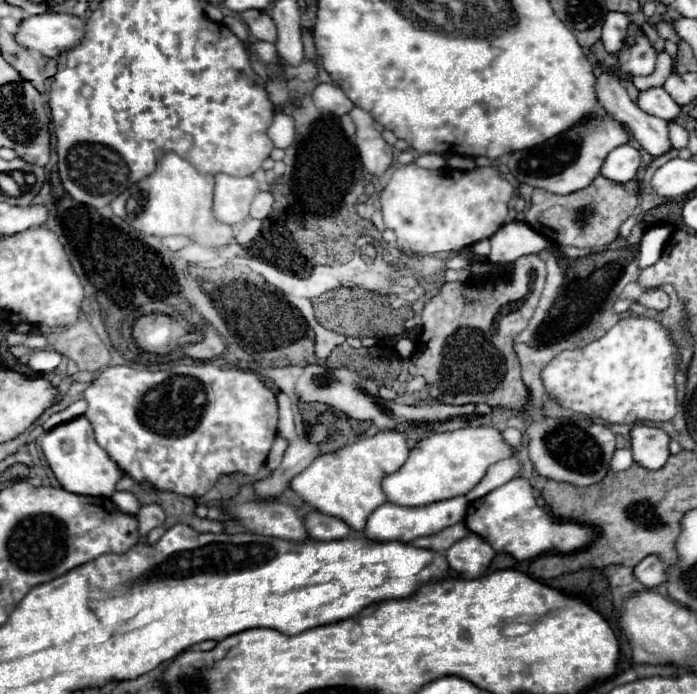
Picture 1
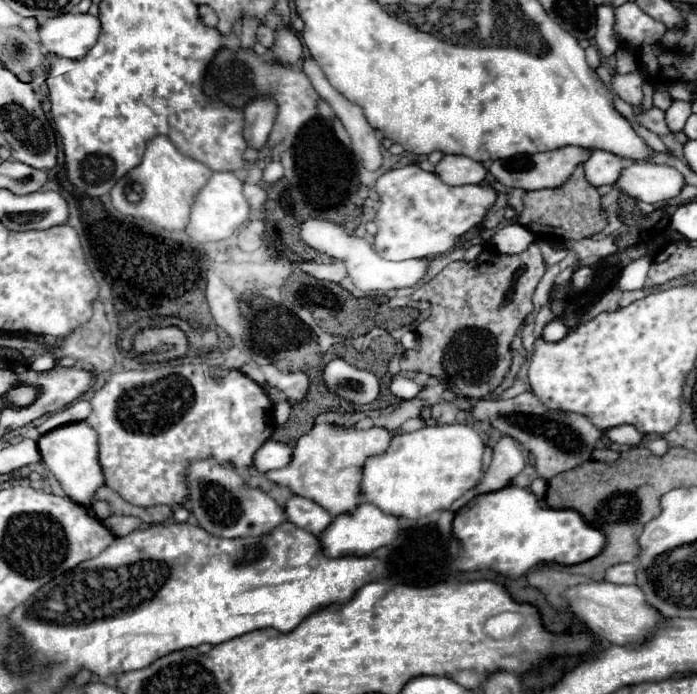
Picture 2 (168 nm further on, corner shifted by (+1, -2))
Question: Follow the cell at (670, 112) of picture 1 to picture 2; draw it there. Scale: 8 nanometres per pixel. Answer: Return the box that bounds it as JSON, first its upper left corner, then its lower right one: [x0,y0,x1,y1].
[613,73,643,107]

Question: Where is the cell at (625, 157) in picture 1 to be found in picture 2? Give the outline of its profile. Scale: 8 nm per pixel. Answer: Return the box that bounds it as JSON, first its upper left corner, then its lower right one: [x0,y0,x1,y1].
[583,151,625,185]

